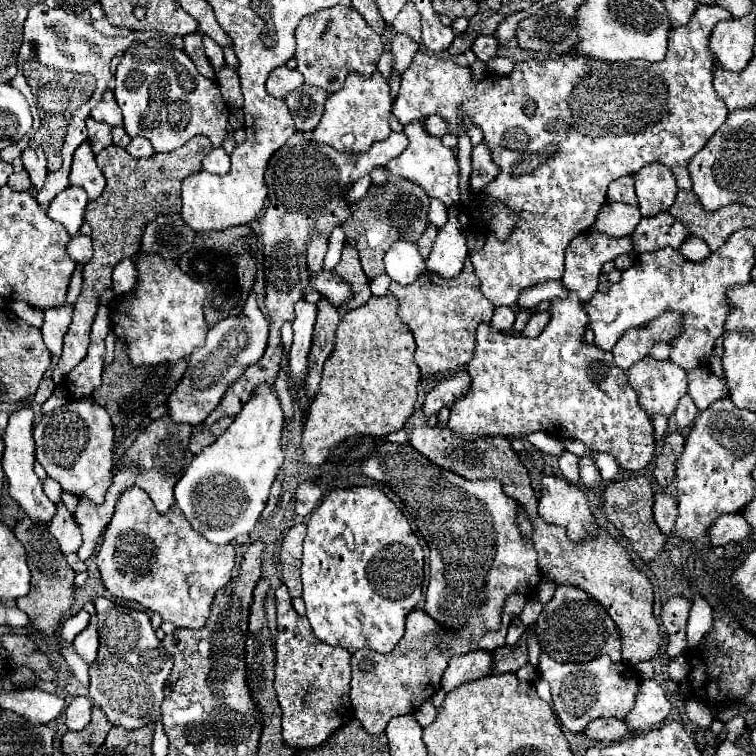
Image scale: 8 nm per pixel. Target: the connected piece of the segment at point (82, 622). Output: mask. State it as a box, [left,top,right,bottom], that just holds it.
[59,610,89,642]

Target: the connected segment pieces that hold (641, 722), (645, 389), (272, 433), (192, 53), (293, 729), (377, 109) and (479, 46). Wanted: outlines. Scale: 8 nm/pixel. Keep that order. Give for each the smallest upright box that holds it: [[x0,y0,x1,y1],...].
[[625,680,671,732],[627,356,687,416],[175,386,283,544],[185,32,215,80],[275,584,353,748],[313,72,393,154],[471,36,497,62]]

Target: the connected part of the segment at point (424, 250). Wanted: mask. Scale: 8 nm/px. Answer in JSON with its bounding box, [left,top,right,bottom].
[417,226,439,260]

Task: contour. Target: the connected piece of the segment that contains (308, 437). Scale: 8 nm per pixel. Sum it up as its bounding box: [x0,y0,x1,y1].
[303,296,419,468]

